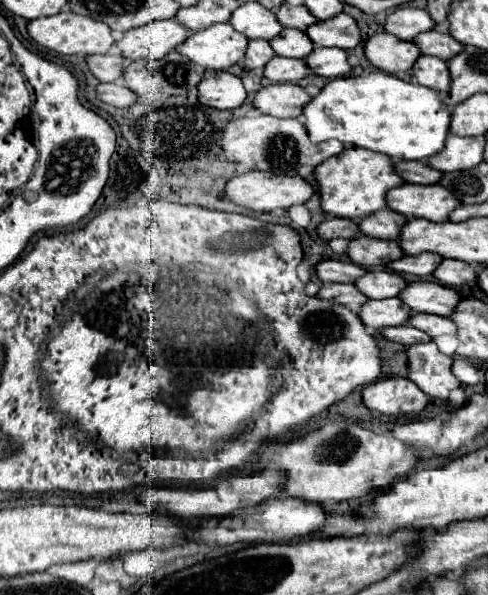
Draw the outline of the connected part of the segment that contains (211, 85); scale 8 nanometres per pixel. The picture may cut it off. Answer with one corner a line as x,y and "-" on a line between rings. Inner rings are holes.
215,72
205,76
199,86
199,102
217,110
233,110
247,98
243,80
231,72

